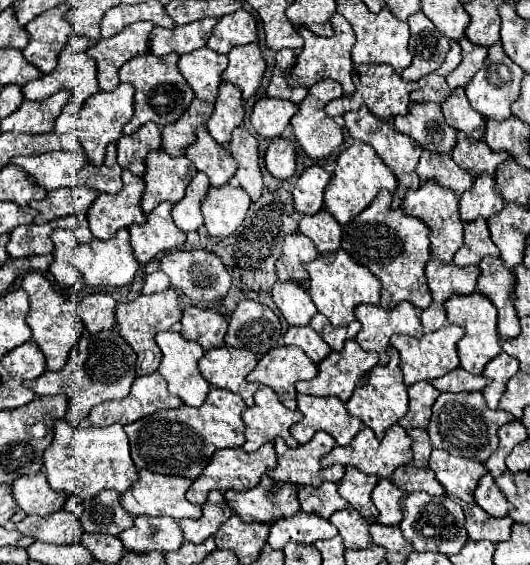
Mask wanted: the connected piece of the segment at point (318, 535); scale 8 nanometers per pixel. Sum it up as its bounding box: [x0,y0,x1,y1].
[268,511,338,549]

